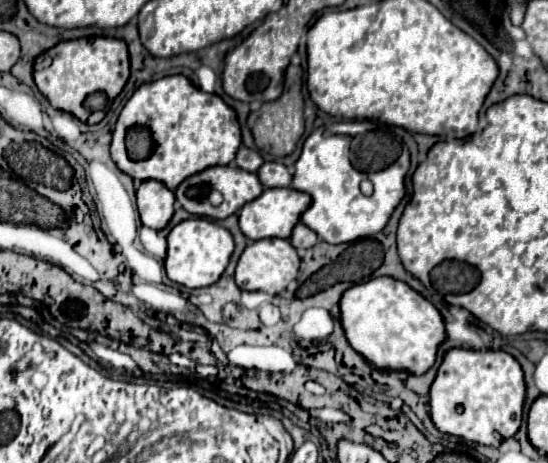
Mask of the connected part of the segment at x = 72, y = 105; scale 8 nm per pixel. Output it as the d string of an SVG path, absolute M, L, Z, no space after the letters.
M81 37L81 39L61 41L57 43L57 47L51 47L45 55L49 55L51 65L43 69L35 69L33 73L39 91L49 99L49 103L55 109L67 111L81 121L89 119L89 113L83 107L83 99L89 93L103 91L107 99L113 101L129 79L129 53L127 53L127 43L123 39Z

